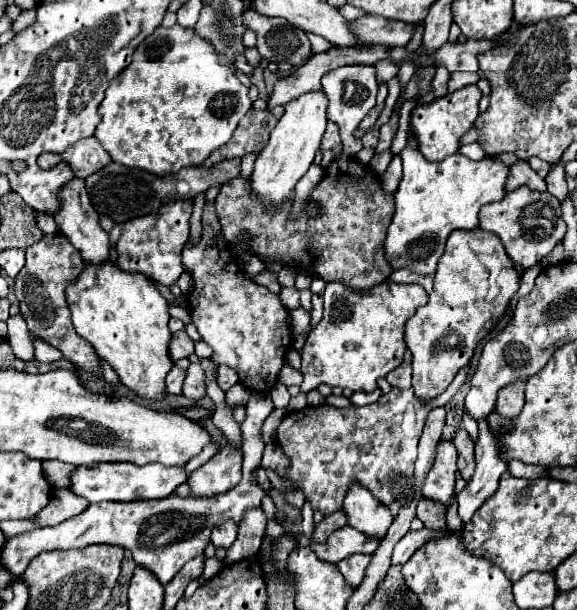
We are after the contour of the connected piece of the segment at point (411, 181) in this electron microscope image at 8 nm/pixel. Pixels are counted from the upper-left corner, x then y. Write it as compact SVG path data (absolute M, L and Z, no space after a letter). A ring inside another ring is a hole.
M408 128L408 144L398 156L404 162L404 178L396 190L396 212L384 250L394 270L408 268L420 276L432 276L450 232L478 228L480 208L506 196L510 166L490 156L474 162L462 154L452 154L444 162L428 162L418 150L412 128ZM414 250L420 252L416 258L412 256Z

